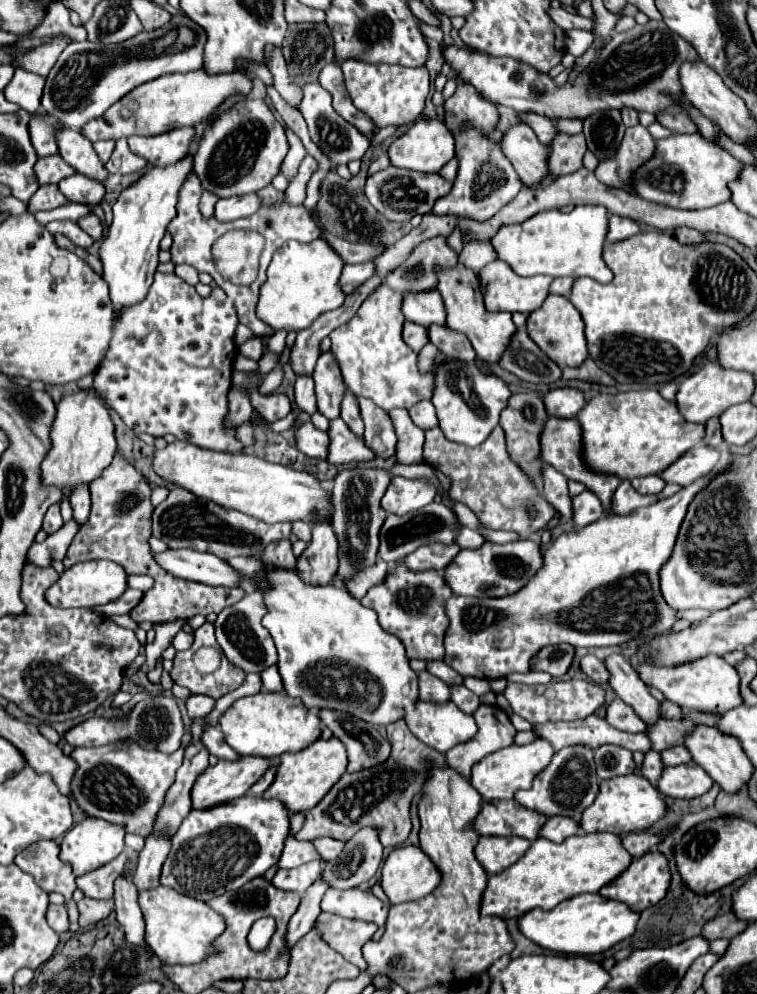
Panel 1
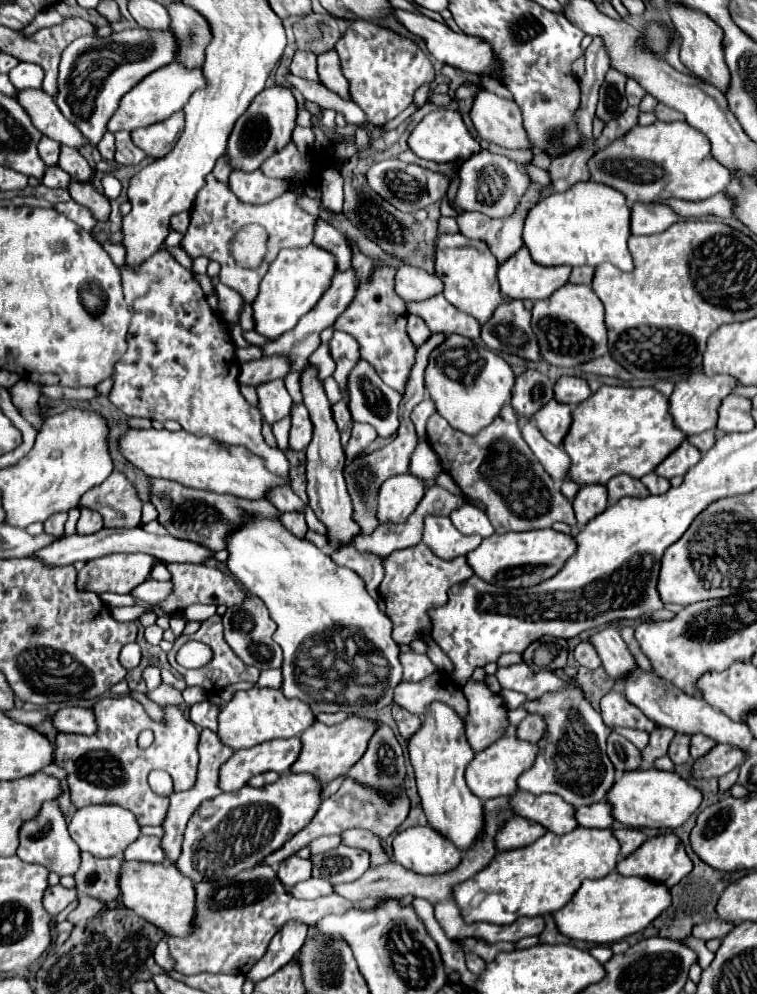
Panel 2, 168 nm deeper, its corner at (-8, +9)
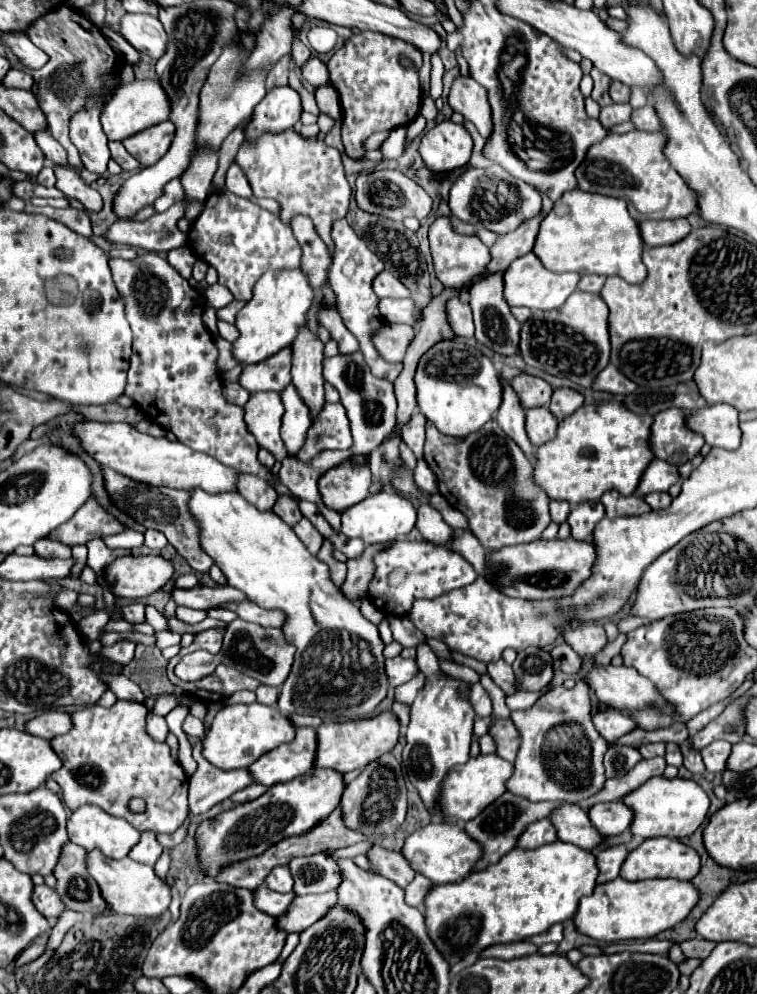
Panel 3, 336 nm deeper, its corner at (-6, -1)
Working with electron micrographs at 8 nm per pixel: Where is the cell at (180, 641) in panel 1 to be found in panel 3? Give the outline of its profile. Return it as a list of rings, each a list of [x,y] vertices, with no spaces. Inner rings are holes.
[[[147,607],[147,609],[145,609],[145,617],[147,617],[147,623],[149,623],[155,631],[167,631],[167,629],[169,629],[165,615],[159,613],[155,607]]]

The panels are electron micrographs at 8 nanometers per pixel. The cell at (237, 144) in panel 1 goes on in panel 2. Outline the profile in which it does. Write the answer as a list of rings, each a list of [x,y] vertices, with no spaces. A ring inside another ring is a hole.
[[[271,87],[259,93],[249,109],[237,119],[235,129],[227,143],[227,155],[233,169],[245,169],[255,171],[261,167],[261,163],[271,157],[275,151],[283,149],[287,141],[291,139],[291,131],[295,127],[297,117],[297,99],[289,87]]]

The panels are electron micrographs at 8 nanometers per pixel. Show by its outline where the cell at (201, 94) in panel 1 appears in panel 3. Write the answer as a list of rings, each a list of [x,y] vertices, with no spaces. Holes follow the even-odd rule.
[[[135,79],[131,83],[121,85],[113,93],[113,99],[109,99],[109,103],[105,105],[105,111],[101,115],[101,125],[109,139],[123,141],[125,137],[131,137],[147,127],[167,121],[169,115],[171,115],[171,103],[169,103],[169,97],[167,97],[165,89],[161,87],[161,83],[157,79]]]

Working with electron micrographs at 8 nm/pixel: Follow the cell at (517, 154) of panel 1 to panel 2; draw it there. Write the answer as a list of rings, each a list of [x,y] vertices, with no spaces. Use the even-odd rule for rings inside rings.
[[[479,89],[469,117],[481,139],[505,149],[529,149],[521,111],[515,101]]]

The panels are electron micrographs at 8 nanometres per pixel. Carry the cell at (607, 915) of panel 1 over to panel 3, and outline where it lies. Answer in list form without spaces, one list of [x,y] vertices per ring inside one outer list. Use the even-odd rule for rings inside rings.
[[[617,877],[609,883],[599,883],[591,895],[579,901],[573,923],[581,935],[587,935],[603,943],[649,939],[685,919],[695,903],[697,903],[697,891],[691,885],[691,881],[677,881],[677,879],[625,881]]]

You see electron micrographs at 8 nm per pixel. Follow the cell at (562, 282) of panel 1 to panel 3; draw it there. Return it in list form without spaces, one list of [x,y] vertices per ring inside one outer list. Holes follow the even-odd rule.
[[[585,275],[585,277],[581,277],[577,289],[579,291],[587,291],[587,293],[599,293],[603,283],[605,283],[603,275]]]

